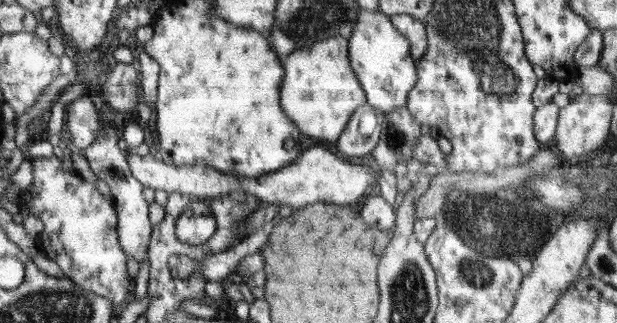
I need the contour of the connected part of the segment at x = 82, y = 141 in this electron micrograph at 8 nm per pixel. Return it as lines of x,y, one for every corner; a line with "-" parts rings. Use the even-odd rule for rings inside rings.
88,94
70,101
67,104
67,130
72,134
72,143
85,150
102,133
99,111

